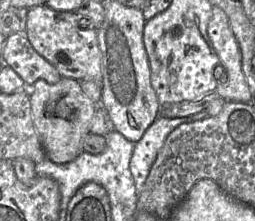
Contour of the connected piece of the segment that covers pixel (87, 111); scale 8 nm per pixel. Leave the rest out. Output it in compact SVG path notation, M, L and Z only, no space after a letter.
M67 77L56 84L38 79L29 88L29 99L33 123L46 157L56 164L73 161L84 151L83 141L90 131L97 104L84 94L79 81Z

